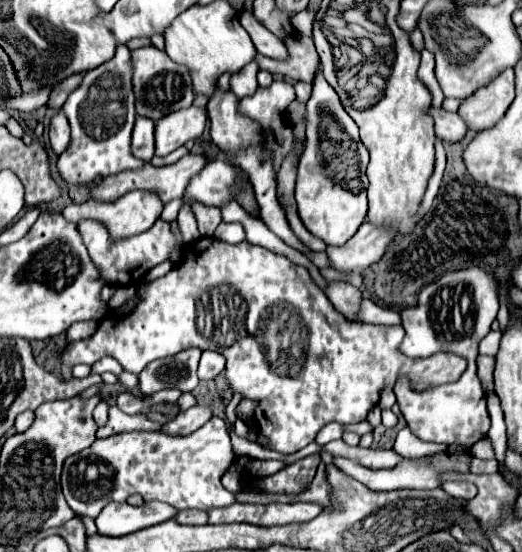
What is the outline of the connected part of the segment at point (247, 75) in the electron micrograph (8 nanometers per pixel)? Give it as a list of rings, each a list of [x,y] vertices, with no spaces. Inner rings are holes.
[[[252,61],[246,67],[242,67],[242,71],[238,71],[238,75],[232,75],[232,79],[230,79],[230,91],[234,91],[238,101],[256,93],[256,89],[258,89],[256,73],[258,73],[258,67]]]

